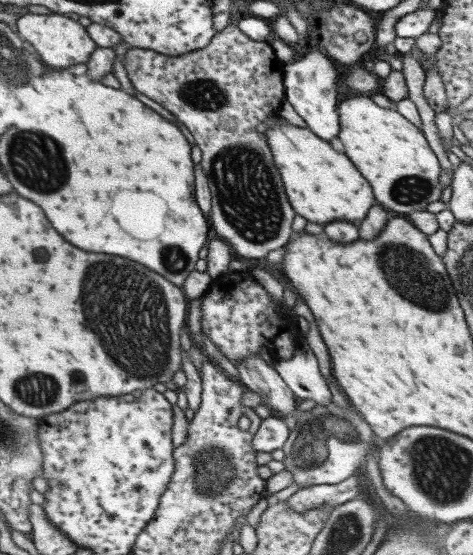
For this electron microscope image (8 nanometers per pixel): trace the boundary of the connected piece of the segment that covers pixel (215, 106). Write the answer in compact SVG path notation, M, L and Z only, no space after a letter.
M231 22L202 48L173 57L142 47L129 48L123 54L121 64L138 95L170 112L184 124L198 144L202 152L200 166L212 194L212 210L207 219L217 239L230 246L232 253L243 260L265 258L268 252L280 248L292 234L290 222L294 211L287 201L265 134L254 131L256 124L278 113L284 100L282 73L285 64L276 58L270 44L250 40Z

